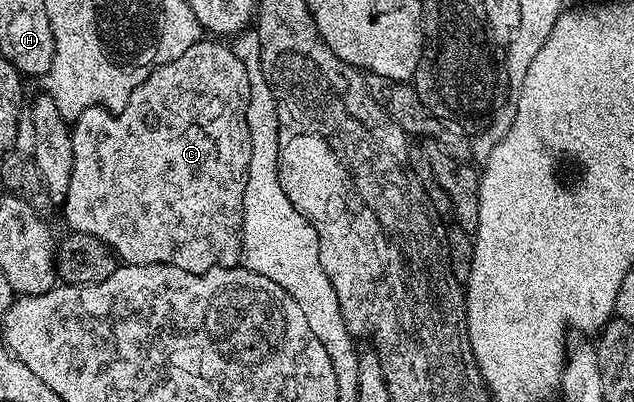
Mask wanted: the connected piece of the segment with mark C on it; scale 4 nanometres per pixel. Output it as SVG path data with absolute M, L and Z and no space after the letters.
M201 38L196 44L189 46L189 50L185 50L185 54L181 54L181 58L173 58L173 62L165 62L156 66L149 74L149 78L145 78L145 82L141 82L141 86L137 86L137 90L133 90L125 110L112 114L106 108L87 108L81 115L74 117L73 123L70 125L71 141L73 142L73 170L69 178L69 190L61 200L63 216L67 219L68 224L66 227L70 231L84 232L101 242L105 242L105 246L110 248L116 257L125 264L168 264L169 266L177 266L181 270L189 270L190 272L208 272L214 268L233 268L240 263L243 250L243 199L245 198L249 154L251 153L251 139L249 138L247 123L245 122L245 110L249 102L249 74L245 74L245 66L241 62L241 58L237 58L235 48L231 46L226 48L223 44L226 43L220 42L215 38Z

